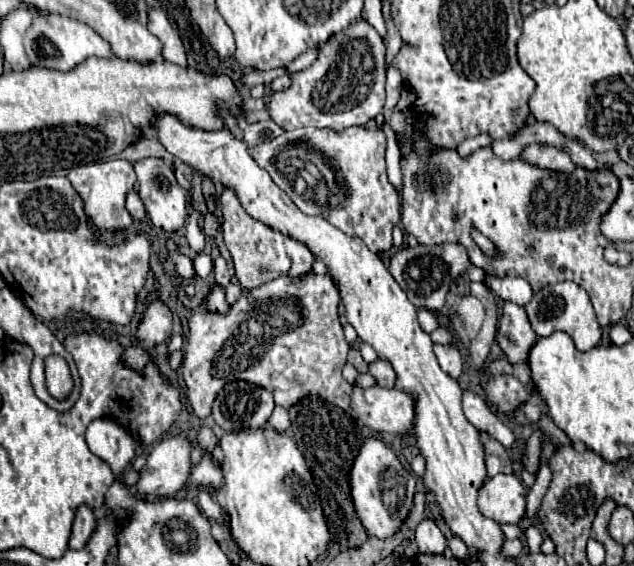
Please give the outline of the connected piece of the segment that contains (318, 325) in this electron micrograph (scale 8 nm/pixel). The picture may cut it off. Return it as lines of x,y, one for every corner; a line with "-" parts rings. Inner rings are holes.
304,274
304,276
280,276
270,280
254,290
244,290
236,304
230,306
226,314
214,312
194,312
188,320
188,346
182,358
182,376
186,382
186,396
192,406
192,412
198,418
208,418
212,412
212,402
224,384
234,380
246,380
256,386
274,392
274,402
286,410
298,402
298,398
306,398
306,394
318,394
318,398
326,398
326,402
334,402
334,406
348,410
350,408
350,392
352,384
342,378
342,368
346,364
348,342
344,338
344,330
338,316
340,294
334,278
330,274

